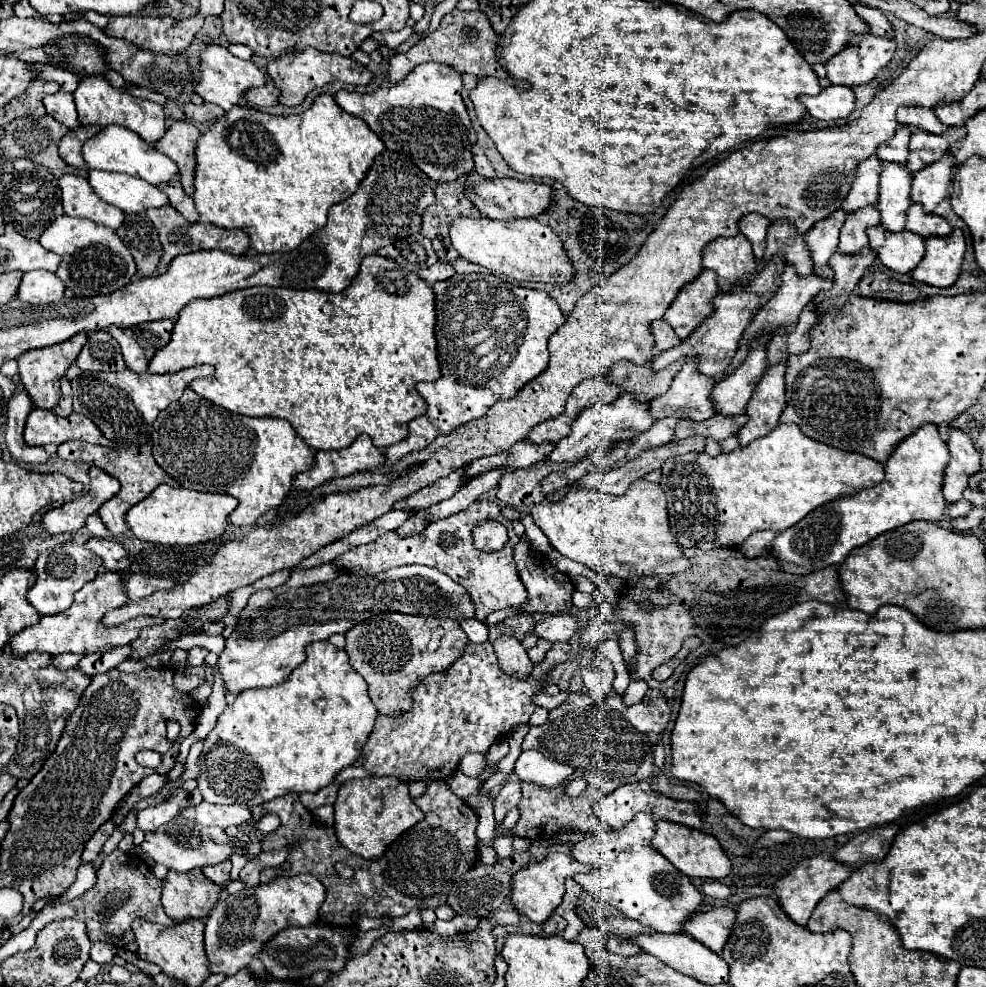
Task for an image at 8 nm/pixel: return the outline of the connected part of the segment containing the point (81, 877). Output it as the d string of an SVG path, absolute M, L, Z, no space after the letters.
M90 863L88 867L82 865L82 867L78 869L76 881L74 881L72 887L66 891L66 895L62 895L58 901L68 901L68 899L74 899L74 897L80 897L80 895L84 895L94 883L96 883L96 873L94 873L94 869L92 869L92 863Z

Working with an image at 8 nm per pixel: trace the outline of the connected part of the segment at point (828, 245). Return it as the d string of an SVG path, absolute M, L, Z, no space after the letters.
M838 209L828 221L818 221L804 237L806 247L810 251L810 259L814 263L814 273L822 279L832 279L832 269L828 259L838 249L838 233L846 221L846 213Z

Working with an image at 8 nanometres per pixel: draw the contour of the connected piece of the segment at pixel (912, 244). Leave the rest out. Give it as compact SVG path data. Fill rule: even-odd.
M876 225L868 229L868 239L868 247L876 253L878 261L896 273L910 273L924 257L924 237L910 231L890 233Z

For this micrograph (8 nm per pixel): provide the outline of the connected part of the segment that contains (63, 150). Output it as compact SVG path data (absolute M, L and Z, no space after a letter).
M88 125L88 127L78 127L74 131L68 131L62 141L60 141L60 157L74 169L82 171L86 169L86 161L82 159L82 145L94 137L100 129L96 125Z

